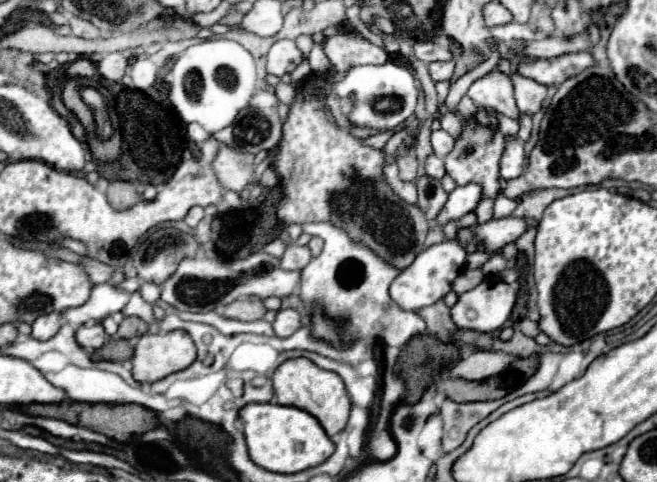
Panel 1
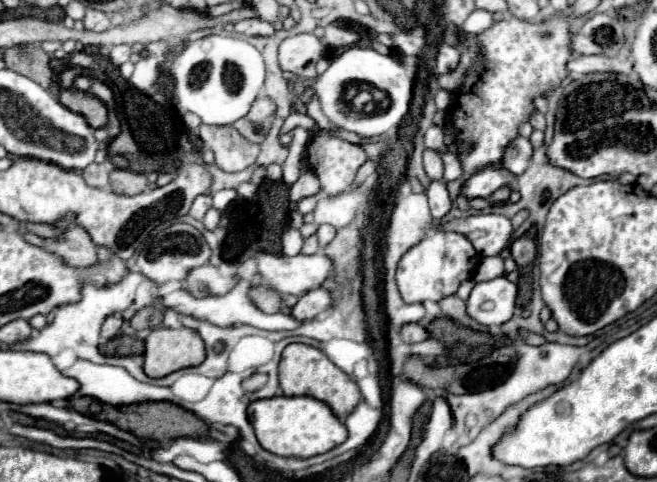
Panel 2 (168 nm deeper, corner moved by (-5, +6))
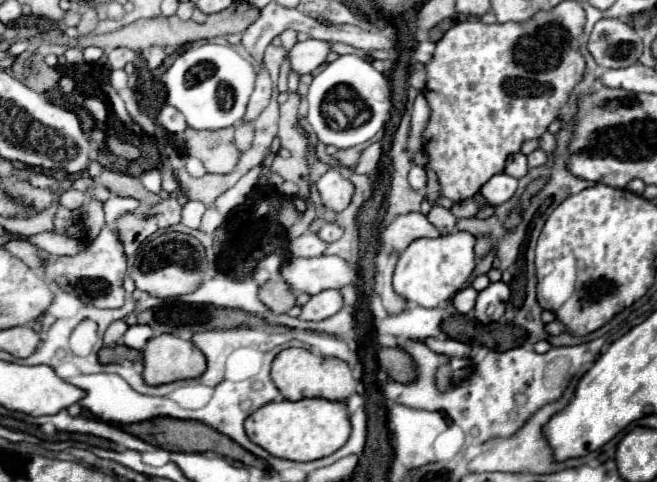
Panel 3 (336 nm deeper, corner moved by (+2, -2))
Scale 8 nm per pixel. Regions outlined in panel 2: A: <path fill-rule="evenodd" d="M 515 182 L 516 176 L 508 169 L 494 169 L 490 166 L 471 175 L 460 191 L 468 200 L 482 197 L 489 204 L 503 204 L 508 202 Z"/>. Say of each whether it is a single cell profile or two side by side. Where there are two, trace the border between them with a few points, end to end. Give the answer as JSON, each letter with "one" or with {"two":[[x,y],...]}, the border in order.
{"A":{"two":[[512,188],[501,186],[485,197]]}}

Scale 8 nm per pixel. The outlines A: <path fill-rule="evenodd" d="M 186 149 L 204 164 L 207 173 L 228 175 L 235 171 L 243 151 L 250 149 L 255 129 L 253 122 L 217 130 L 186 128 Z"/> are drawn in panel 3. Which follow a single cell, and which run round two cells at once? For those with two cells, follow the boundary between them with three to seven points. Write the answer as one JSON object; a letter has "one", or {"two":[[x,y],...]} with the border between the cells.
{"A":{"two":[[235,126],[233,142],[242,152]]}}

